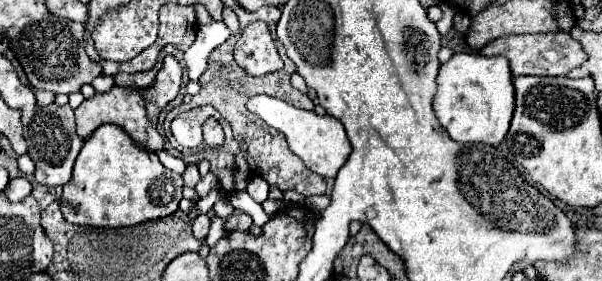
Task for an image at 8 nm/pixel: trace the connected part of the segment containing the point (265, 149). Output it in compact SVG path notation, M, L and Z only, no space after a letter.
M235 35L229 37L223 45L219 45L219 47L211 53L211 57L209 57L209 67L207 67L207 71L205 71L205 73L201 75L201 79L199 79L199 81L201 81L201 91L191 99L191 103L181 103L181 105L179 105L179 113L181 113L181 111L189 111L189 109L193 109L193 107L197 107L197 105L213 105L213 107L215 107L221 115L225 115L225 119L229 121L229 125L231 125L231 129L233 129L233 135L235 135L235 139L239 141L241 151L243 151L247 163L249 163L249 167L251 167L251 171L253 171L255 175L261 175L269 185L275 185L275 187L279 187L281 191L293 189L293 191L305 195L305 197L309 197L309 195L325 195L325 191L327 191L325 179L319 177L319 175L315 175L309 167L305 167L305 163L303 163L297 155L293 155L293 153L289 151L287 141L285 141L285 137L283 137L279 131L267 127L267 123L263 123L257 115L251 115L251 113L247 111L247 107L245 107L247 99L253 97L253 95L257 95L257 93L265 93L265 95L271 95L271 97L279 97L281 101L287 101L287 103L293 105L293 107L315 107L313 101L311 101L305 93L297 91L297 89L289 83L289 75L295 71L295 65L293 65L291 59L283 53L285 67L283 67L281 71L277 71L277 73L267 73L267 75L263 75L263 77L251 77L251 75L247 75L247 73L235 63L235 59L233 59L233 47L235 47Z

